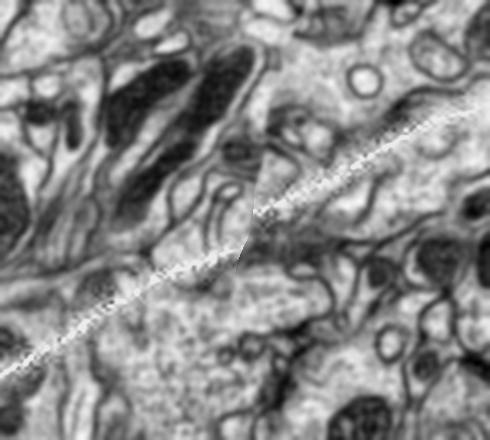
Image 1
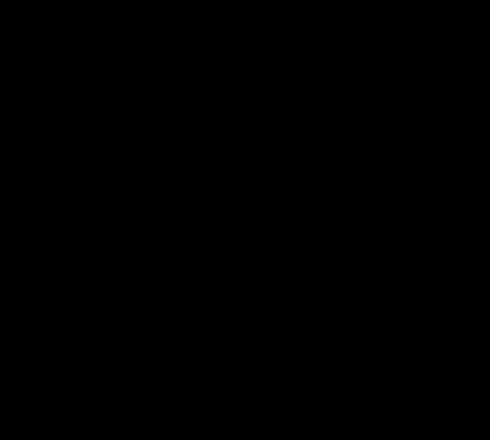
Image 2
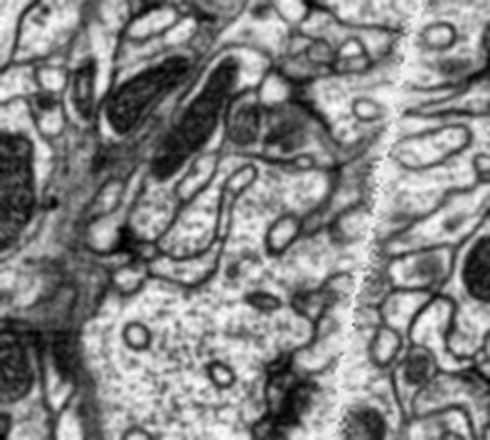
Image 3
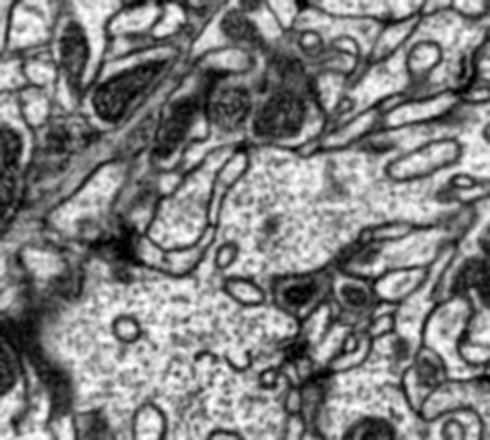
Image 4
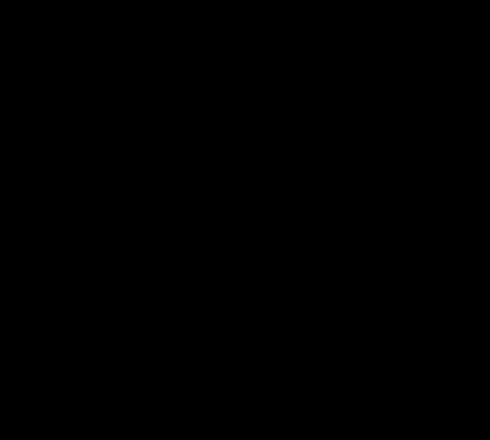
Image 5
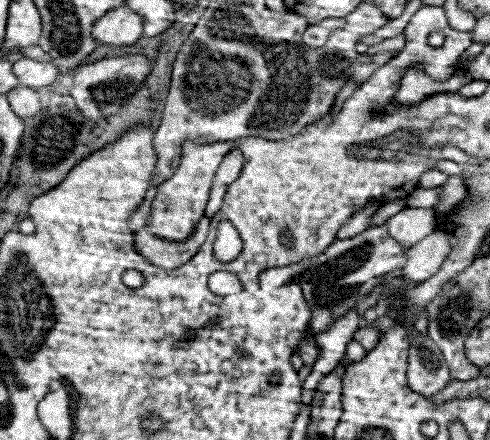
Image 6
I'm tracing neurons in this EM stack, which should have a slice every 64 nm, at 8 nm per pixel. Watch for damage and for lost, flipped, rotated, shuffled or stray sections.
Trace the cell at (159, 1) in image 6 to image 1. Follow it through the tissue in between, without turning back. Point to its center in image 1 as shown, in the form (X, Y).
(181, 42)

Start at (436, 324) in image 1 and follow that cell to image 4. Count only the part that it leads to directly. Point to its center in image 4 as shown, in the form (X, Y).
(442, 332)

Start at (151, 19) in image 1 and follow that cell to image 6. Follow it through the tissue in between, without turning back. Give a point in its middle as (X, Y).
(122, 27)

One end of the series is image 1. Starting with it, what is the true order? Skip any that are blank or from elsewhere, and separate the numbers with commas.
1, 3, 4, 6

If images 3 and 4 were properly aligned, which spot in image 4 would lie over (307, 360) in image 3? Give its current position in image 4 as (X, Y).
(321, 343)

